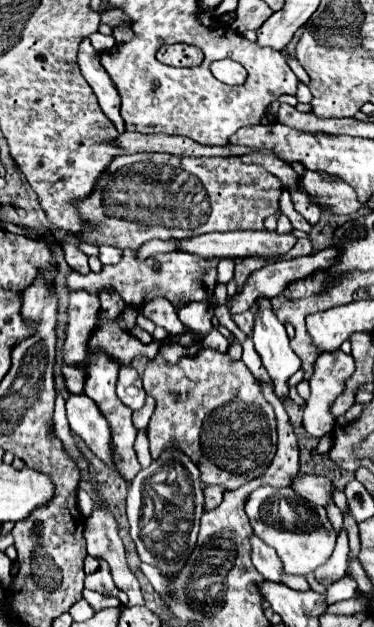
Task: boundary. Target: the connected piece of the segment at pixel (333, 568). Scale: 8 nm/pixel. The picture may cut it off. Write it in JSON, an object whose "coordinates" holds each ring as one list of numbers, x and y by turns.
{"coordinates":[[343,528,339,532,337,538,337,546,331,554,331,560,327,560,327,564,323,564,321,568,315,570,315,578,323,588,329,588,333,582,337,582,339,578,345,576,347,570,347,554,349,554,349,546,347,546,347,530]]}

